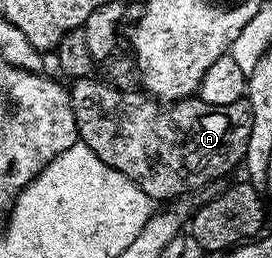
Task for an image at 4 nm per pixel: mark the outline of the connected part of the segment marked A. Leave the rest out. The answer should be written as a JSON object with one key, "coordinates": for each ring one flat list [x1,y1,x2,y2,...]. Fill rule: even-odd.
{"coordinates":[[93,76,79,78,68,87,71,108,77,121,77,137,91,148,91,152,95,152,95,156,99,156,99,160,103,160,103,164,115,172,123,172,123,176,134,182,150,200,181,198,242,165,247,136,251,136,248,101,212,106,194,96,160,106,152,97,137,90,117,90,108,82,96,82,95,79]]}

